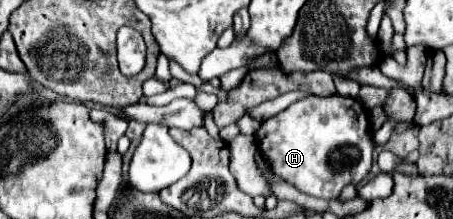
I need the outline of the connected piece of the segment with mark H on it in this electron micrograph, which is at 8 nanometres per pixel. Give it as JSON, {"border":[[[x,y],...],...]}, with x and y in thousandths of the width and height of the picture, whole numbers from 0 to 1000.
{"border":[[[673,438],[656,466],[647,466],[638,493],[616,511],[611,530],[585,548],[563,603],[567,676],[594,740],[603,740],[603,785],[660,858],[673,886],[713,904],[713,913],[735,913],[748,895],[748,877],[779,840],[797,840],[797,822],[810,804],[819,740],[823,740],[823,621],[815,612],[815,530],[806,484],[770,438],[722,438],[722,447],[700,447],[700,438]]]}

